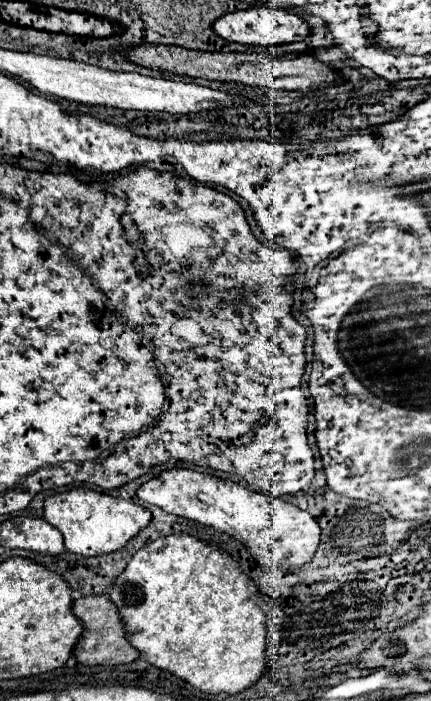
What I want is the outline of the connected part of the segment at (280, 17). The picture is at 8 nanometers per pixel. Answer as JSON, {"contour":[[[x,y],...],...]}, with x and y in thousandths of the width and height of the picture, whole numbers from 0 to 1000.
{"contour":[[[580,11],[580,14],[557,14],[529,23],[515,23],[510,29],[497,31],[492,43],[501,51],[529,57],[529,60],[552,60],[571,66],[650,66],[650,63],[673,63],[673,60],[696,60],[719,49],[719,40],[705,34],[701,26],[650,14],[650,11]]]}

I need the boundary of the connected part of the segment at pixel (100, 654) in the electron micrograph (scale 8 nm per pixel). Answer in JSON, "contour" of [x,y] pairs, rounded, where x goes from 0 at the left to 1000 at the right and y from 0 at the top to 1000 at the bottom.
{"contour":[[[251,847],[181,853],[167,862],[167,867],[172,867],[172,876],[195,887],[195,896],[200,896],[186,916],[176,919],[176,927],[172,927],[172,936],[181,939],[186,947],[200,947],[200,950],[213,950],[213,947],[297,947],[325,936],[325,930],[316,924],[306,924],[306,919],[288,902],[292,899],[288,884],[278,882],[274,867],[255,856]]]}

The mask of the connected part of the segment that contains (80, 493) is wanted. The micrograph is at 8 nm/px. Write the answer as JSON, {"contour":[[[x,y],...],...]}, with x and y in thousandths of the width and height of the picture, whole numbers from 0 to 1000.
{"contour":[[[181,693],[153,702],[107,708],[102,739],[144,759],[158,787],[190,793],[227,793],[227,790],[269,787],[278,779],[288,779],[334,750],[343,750],[353,733],[343,725],[306,713],[283,713],[260,705]]]}

